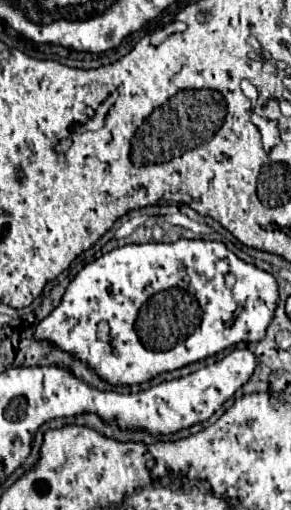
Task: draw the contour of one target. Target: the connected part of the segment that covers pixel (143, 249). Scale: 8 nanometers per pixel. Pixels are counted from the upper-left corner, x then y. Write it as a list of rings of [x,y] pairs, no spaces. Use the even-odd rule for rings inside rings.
[[[181,238],[171,244],[127,244],[87,264],[67,286],[61,304],[37,324],[33,338],[71,354],[113,386],[133,386],[161,372],[171,372],[213,356],[237,342],[259,342],[265,336],[275,306],[275,278],[265,270],[245,264],[221,242]],[[101,320],[109,324],[107,342],[97,336]]]

